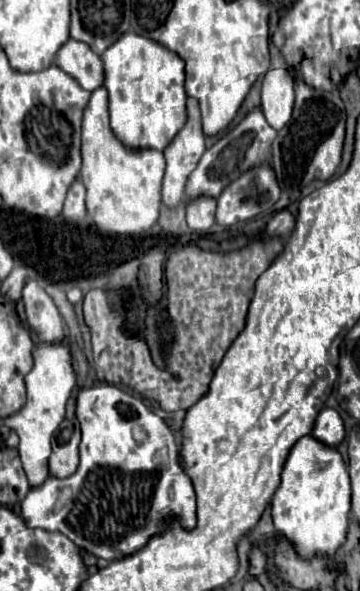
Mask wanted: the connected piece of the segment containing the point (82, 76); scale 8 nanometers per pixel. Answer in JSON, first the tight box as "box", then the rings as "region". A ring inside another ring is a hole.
{"box":[54,39,104,91],"region":[[[70,39],[62,45],[62,49],[56,53],[54,61],[64,73],[68,73],[72,79],[78,81],[80,87],[86,91],[94,91],[104,85],[104,67],[102,59],[86,47],[86,43],[78,43]]]}

